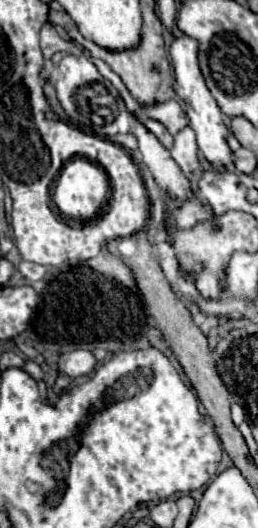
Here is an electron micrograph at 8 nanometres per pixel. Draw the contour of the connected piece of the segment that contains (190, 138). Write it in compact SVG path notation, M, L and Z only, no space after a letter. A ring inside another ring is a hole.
M184 128L182 132L178 132L174 136L174 146L172 146L170 154L184 172L198 172L200 170L196 136L190 128Z

